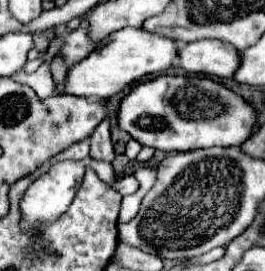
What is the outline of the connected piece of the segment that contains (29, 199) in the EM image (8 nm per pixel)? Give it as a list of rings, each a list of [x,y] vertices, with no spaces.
[[[84,158],[84,160],[64,160],[64,162],[56,162],[52,164],[52,168],[42,174],[38,180],[32,182],[32,186],[26,190],[24,198],[22,198],[22,226],[30,228],[30,224],[36,222],[50,222],[56,220],[56,216],[64,214],[84,178],[86,168],[92,168],[94,172],[98,172],[98,178],[102,178],[104,182],[114,182],[114,170],[110,162],[102,162],[102,160],[94,160],[94,158]]]

